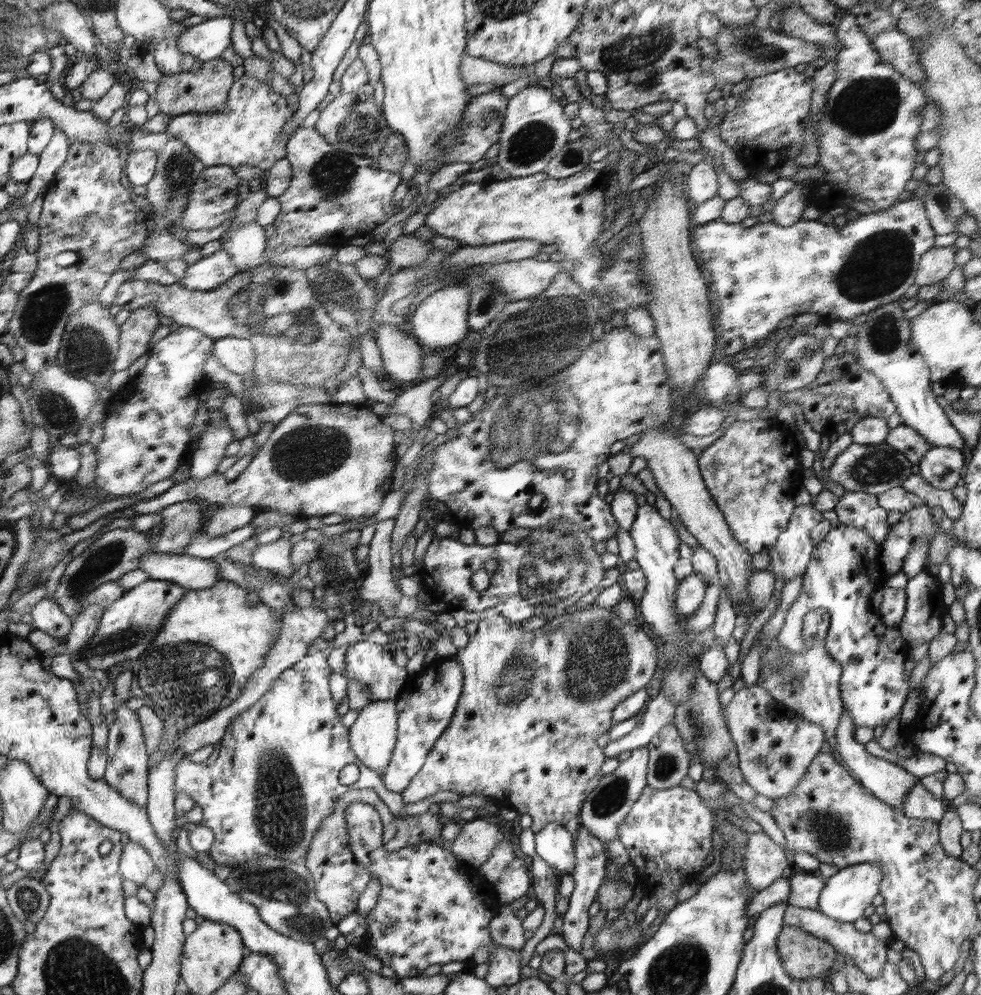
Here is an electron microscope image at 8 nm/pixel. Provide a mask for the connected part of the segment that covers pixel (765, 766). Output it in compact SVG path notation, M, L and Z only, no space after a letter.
M758 684L740 689L725 707L729 733L737 748L739 767L746 782L772 800L791 794L816 755L825 749L822 727L799 717Z

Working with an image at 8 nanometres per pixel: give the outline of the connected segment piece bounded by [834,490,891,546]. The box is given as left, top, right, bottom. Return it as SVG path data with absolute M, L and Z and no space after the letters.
M862 490L844 492L834 508L839 522L854 528L865 528L867 534L878 545L882 545L891 526L888 524L887 511L878 504L877 495Z

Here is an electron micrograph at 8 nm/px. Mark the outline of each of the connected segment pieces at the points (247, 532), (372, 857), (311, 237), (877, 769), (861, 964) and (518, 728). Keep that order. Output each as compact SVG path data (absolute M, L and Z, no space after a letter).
M247 524L238 530L228 532L216 538L210 538L205 531L199 532L189 540L185 548L185 554L194 558L216 559L223 554L225 550L250 540L255 534L255 528L252 524Z
M355 802L347 808L346 822L346 828L349 828L350 844L352 845L353 852L356 854L357 860L364 864L365 867L372 872L374 879L379 880L381 891L378 903L374 906L374 908L372 908L372 910L370 910L370 912L368 912L368 914L366 914L366 916L362 916L358 910L354 910L354 912L346 916L344 920L335 924L342 935L346 935L349 932L352 932L352 930L356 930L360 924L365 924L366 932L363 937L365 944L364 950L369 956L371 955L375 959L378 958L383 966L390 967L394 971L395 976L398 976L399 978L416 978L421 976L429 966L435 964L443 966L444 964L450 964L450 962L464 962L471 960L472 956L474 956L474 952L476 952L478 948L493 944L493 940L489 937L490 933L487 924L490 923L492 916L494 916L494 913L498 911L498 908L501 905L498 903L494 885L484 880L484 878L478 874L477 868L462 864L456 857L454 857L452 850L444 850L439 846L435 846L427 842L414 844L414 846L408 846L408 848L404 848L396 852L386 851L386 849L384 849L384 843L382 843L382 840L384 839L383 822L379 817L378 811L373 806L364 804L364 802Z
M315 127L296 128L286 143L286 157L292 168L289 187L277 199L281 211L273 221L275 233L267 239L267 252L282 252L293 246L310 246L324 242L342 244L352 237L367 235L394 214L398 214L398 202L394 202L394 190L400 184L400 172L381 169L377 159L355 156L334 148Z
M842 707L841 719L836 731L837 751L841 756L840 760L850 771L854 771L857 774L857 780L870 794L873 794L878 800L889 804L894 810L903 810L905 796L912 790L915 781L919 780L919 777L896 763L891 763L868 753L865 749L865 744L855 741L854 731L855 726L849 712Z
M789 905L783 917L785 925L801 928L806 932L817 936L826 942L829 942L834 948L847 958L850 958L854 965L866 975L867 979L876 979L882 975L886 960L886 951L889 949L889 943L884 943L878 939L873 933L863 933L856 930L852 923L840 922L840 920L832 920L828 916L824 916L822 912L812 911L809 909L794 907Z
M589 605L585 610L574 611L574 614L571 614L566 622L554 630L548 630L546 624L531 632L525 631L522 624L511 623L496 609L486 609L478 615L478 627L474 638L470 638L466 648L458 649L454 656L460 663L463 672L462 694L454 716L444 734L433 744L433 750L429 752L421 771L415 776L413 782L401 792L401 795L406 803L412 804L412 802L420 802L440 790L450 790L458 793L461 797L482 794L482 796L494 800L501 808L507 806L520 815L530 814L533 818L531 829L535 834L542 831L542 828L551 822L565 826L569 820L579 816L579 810L585 798L601 781L600 768L604 764L605 754L596 740L602 734L608 733L613 726L613 710L631 694L640 689L646 689L648 682L652 680L656 662L658 662L656 644L636 623L636 619L622 623L615 607L602 608Z

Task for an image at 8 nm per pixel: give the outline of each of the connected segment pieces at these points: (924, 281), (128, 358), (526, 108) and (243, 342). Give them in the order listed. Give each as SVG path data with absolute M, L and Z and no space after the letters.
M954 246L932 247L919 260L919 269L915 278L918 286L928 286L942 282L954 268L956 248Z
M151 306L131 311L120 327L119 350L115 355L114 370L127 370L136 358L148 353L150 338L160 326L158 315L157 310Z
M531 84L529 87L518 92L508 99L507 109L501 126L501 137L499 138L500 150L498 152L498 166L501 166L512 178L532 176L545 172L546 166L558 155L561 148L569 141L568 134L572 132L570 119L563 113L564 102L555 97L550 89Z
M242 337L219 338L214 343L214 355L228 371L244 376L254 370L257 361L253 343Z

